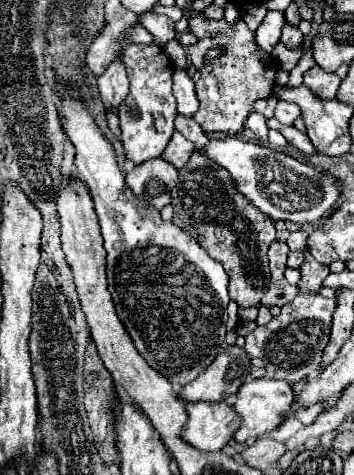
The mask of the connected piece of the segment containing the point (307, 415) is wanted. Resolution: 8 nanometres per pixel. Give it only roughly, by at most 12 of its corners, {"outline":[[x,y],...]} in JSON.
{"outline":[[319,405],[301,409],[297,417],[303,425],[311,425],[319,415]]}

